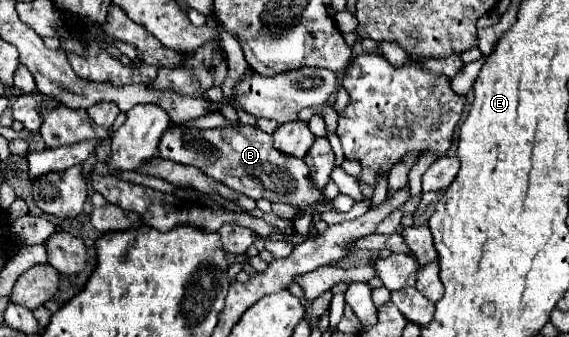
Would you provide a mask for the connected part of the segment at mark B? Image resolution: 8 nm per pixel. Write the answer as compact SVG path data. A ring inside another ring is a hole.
M238 124L238 126L212 128L212 130L176 128L176 134L168 130L160 142L158 156L184 166L196 166L210 178L254 200L266 198L268 202L284 202L300 212L306 212L310 206L316 204L330 204L324 192L312 184L306 162L302 158L294 158L278 152L272 146L272 136L254 126Z

